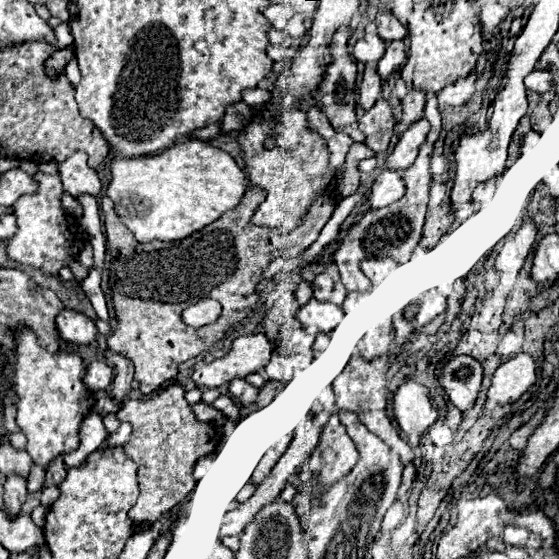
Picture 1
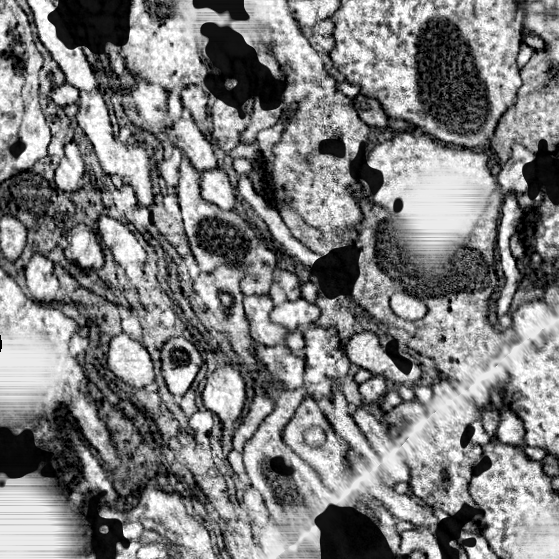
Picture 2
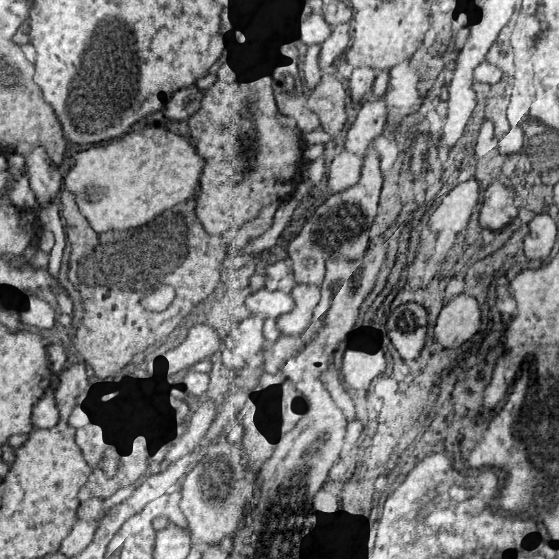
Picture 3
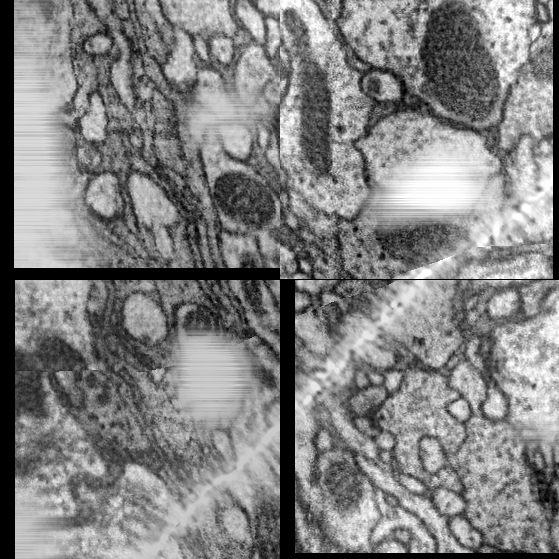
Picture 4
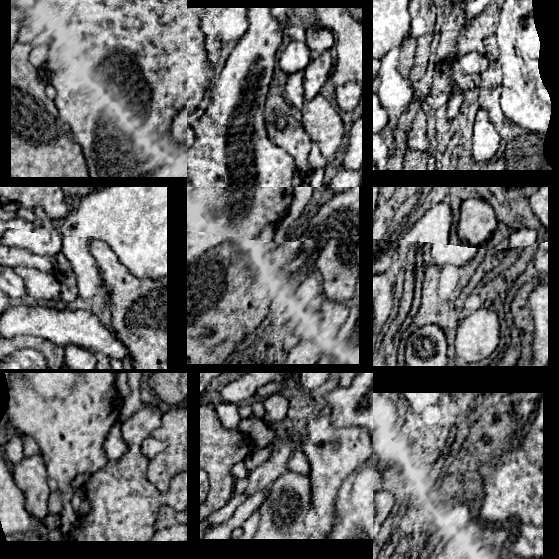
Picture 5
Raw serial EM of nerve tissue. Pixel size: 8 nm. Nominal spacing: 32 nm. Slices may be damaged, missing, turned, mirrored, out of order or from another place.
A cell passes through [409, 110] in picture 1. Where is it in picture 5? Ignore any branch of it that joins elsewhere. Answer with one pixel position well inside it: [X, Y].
[348, 96]

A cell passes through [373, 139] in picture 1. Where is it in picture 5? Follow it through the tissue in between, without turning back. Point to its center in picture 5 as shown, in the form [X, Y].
[322, 119]

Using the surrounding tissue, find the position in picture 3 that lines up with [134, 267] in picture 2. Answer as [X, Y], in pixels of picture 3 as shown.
[447, 230]

